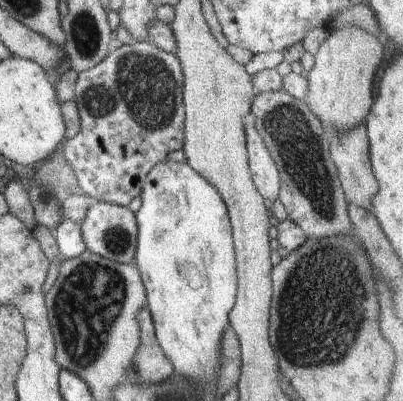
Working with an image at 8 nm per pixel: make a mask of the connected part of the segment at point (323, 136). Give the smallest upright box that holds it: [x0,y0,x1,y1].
[252,90,355,238]

